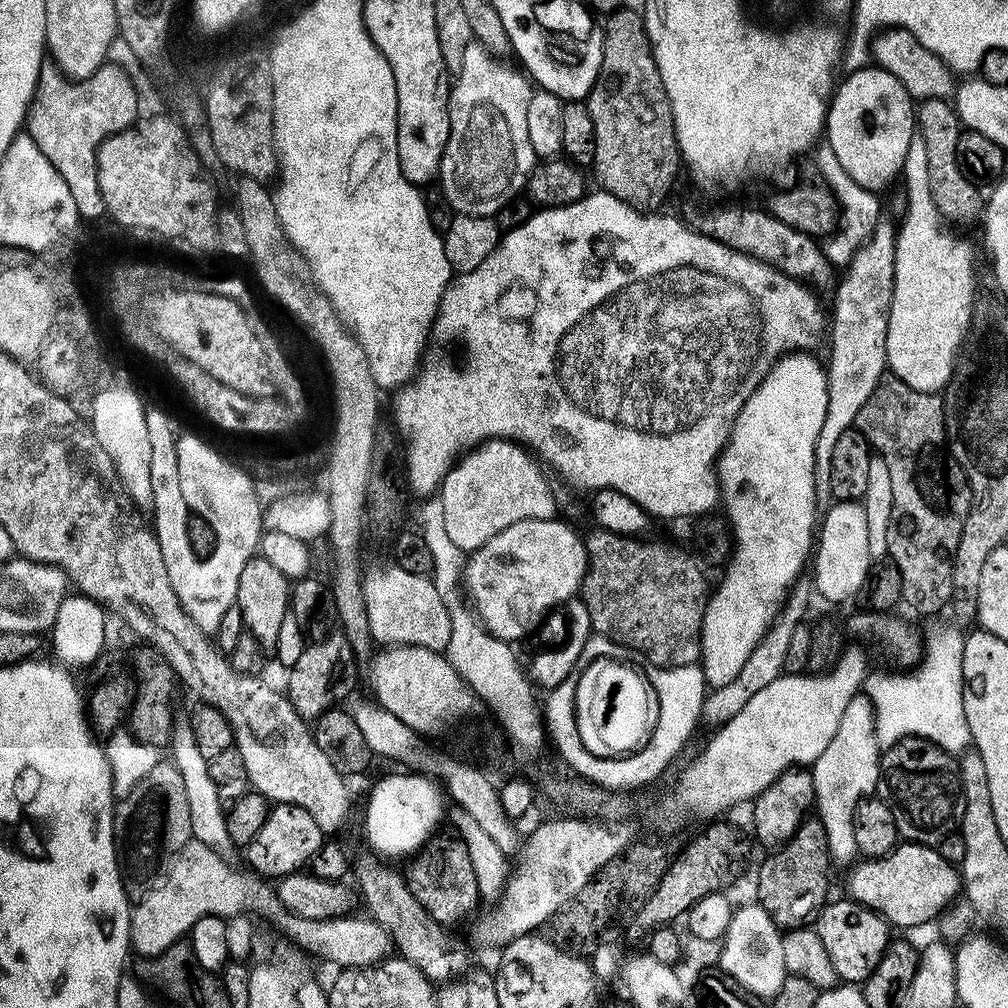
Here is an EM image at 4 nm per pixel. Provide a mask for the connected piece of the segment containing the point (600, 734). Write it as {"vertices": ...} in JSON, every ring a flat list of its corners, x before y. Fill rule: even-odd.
{"vertices":[[600,657,581,669,575,688,575,722,586,750,596,757,615,759,635,751,647,741,652,696,645,679,622,661]]}

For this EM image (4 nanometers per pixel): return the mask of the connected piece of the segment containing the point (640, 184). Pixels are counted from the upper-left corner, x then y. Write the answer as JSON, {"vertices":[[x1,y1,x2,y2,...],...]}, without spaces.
{"vertices":[[621,6,607,13,604,25,604,49,602,66,594,86,588,92,586,103,590,118,594,118,596,149,591,171,596,171,596,180,603,191,614,194,639,212,655,213,664,204,664,199,672,192,676,184,676,175,682,172,682,157,676,141,674,114,666,86,662,86,662,74,658,74,656,59,652,53,652,44,648,41,648,31,643,15,627,6]]}

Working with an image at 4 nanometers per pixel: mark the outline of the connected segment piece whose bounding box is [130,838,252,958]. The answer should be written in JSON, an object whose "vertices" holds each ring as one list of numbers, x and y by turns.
{"vertices":[[195,838,189,840,188,845,171,861,163,879,135,901,130,912,130,944,135,955,137,952,140,958,151,958,162,954,170,946,183,941,191,933,198,918,231,918,245,911,243,908,252,900,248,880,242,873,235,872,220,856,223,855,217,849]]}

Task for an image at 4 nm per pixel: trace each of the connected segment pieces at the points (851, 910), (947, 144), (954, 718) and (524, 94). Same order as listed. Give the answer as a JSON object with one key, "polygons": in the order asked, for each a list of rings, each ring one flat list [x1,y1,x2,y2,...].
{"polygons":[[[851,898,843,899,833,899,825,904,814,921,814,927,818,938,822,938,822,946,826,946,826,954,830,954,830,963,834,965,837,977,845,984,860,986,874,970,874,966,878,966,886,950,890,939,890,925,874,910]],[[947,99,942,100,921,100,916,108,916,122,918,134,922,142,926,142,926,162,930,174,930,194,934,198,934,206,944,215,944,219,953,225,968,224,971,220,979,221,982,216,982,196,975,183,970,179,958,158,958,138,962,131,960,117,956,115,955,107]],[[936,624,922,640,922,659,911,670,901,671,901,676,892,672,869,675,866,680,866,695,876,711,876,736,881,745,896,744,907,736,920,736,938,745,949,754,960,754,972,744,972,735,966,722,962,706,962,650,964,649,963,631,951,628,948,624]],[[476,41,466,46,465,57,462,58,462,70,457,73,451,90,449,91,450,138,447,140,446,150,443,152,442,162,440,163,440,175,438,177,439,183,442,182,442,190,447,200,445,203,451,211,459,215,493,217,497,215,496,212,502,209,519,191,521,193,527,187,529,176,532,173,533,167,538,162,533,143,530,142,530,134,528,134,527,131,527,111,531,93,531,83,523,71,520,71,518,68,516,70,514,67,508,65,508,62,502,61,497,56,490,55,490,53]]]}

